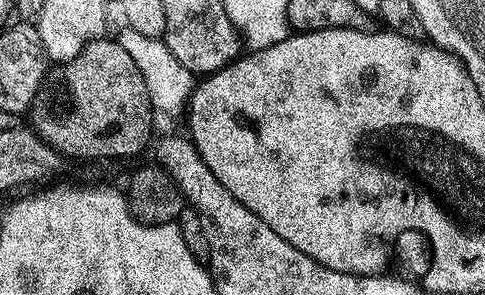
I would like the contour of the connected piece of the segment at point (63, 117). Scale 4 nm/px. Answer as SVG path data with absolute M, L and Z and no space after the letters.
M109 38L91 41L79 57L54 66L33 102L33 130L62 157L125 159L139 154L149 143L155 112L143 73L139 73L121 42Z

